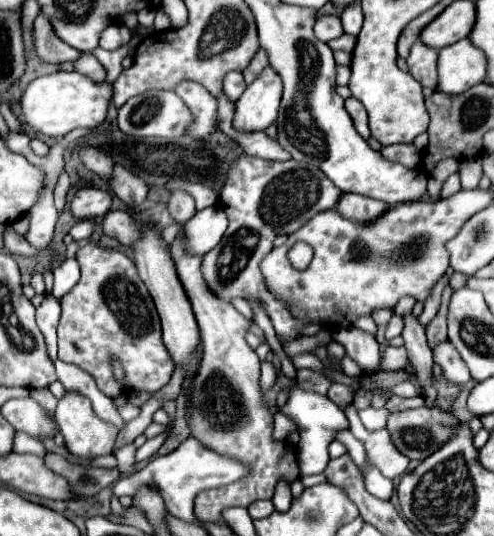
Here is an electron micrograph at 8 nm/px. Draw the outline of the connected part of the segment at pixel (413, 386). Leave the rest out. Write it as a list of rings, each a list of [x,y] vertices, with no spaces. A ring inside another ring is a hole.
[[[411,379],[409,381],[403,381],[403,383],[397,383],[389,391],[395,393],[395,395],[399,395],[399,397],[415,397],[415,395],[421,395],[419,385],[415,381],[411,381]]]

